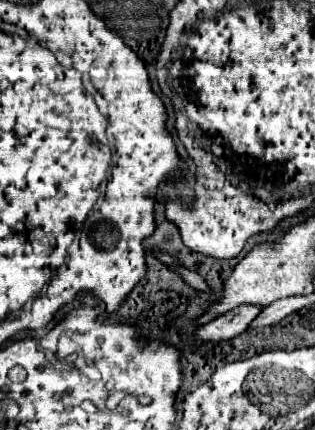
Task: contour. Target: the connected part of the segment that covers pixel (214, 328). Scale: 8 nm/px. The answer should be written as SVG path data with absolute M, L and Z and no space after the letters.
M256 305L234 307L232 311L226 311L224 315L218 315L216 319L212 319L210 323L198 327L196 339L210 341L210 343L230 341L232 337L240 335L242 331L246 331L250 327L252 319L256 319L256 315L260 315L260 309L264 309L264 307L256 307Z

